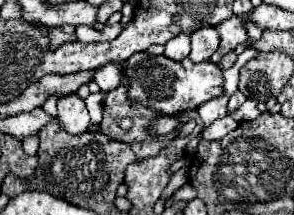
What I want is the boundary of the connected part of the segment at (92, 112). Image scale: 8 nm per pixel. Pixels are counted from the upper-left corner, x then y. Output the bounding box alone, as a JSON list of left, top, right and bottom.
[85,92,103,125]

